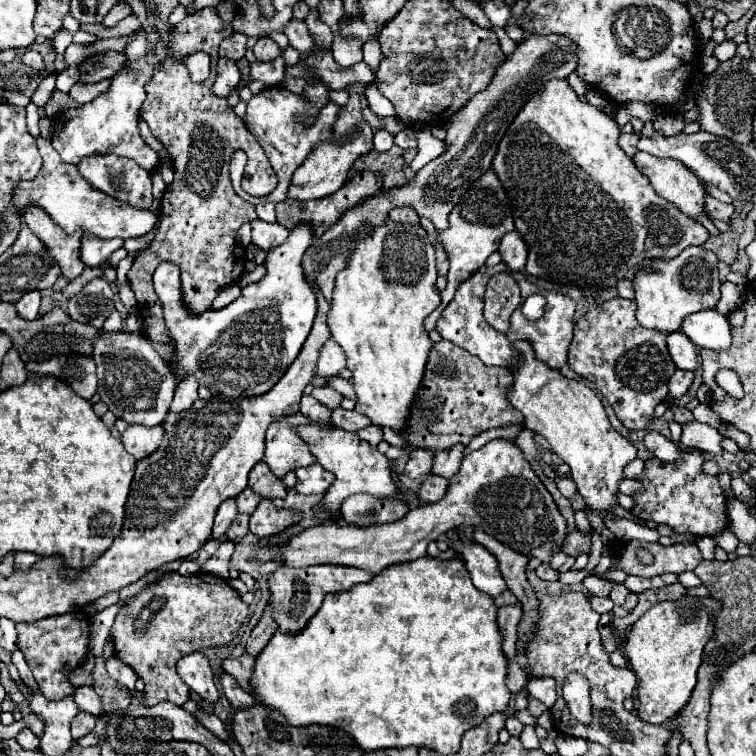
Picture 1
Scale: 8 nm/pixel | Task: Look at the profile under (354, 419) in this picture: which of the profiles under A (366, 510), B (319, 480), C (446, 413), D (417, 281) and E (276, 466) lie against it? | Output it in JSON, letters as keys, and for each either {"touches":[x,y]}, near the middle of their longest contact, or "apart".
{"A":"apart","B":"apart","C":"apart","D":{"touches":[363,414]},"E":"apart"}

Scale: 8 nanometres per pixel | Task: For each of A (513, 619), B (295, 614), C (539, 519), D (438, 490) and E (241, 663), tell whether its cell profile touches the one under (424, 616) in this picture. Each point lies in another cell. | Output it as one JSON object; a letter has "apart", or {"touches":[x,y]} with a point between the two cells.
{"A":{"touches":[500,635]},"B":{"touches":[321,605]},"C":{"touches":[400,562]},"D":"apart","E":{"touches":[251,673]}}

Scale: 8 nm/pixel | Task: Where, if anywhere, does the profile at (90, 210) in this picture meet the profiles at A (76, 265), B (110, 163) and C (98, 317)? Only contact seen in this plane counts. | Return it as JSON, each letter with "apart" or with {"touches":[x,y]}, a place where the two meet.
{"A":{"touches":[51,219]},"B":{"touches":[105,192]},"C":"apart"}

